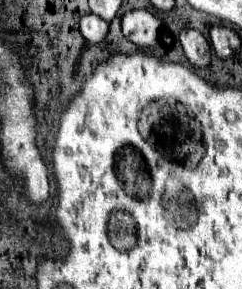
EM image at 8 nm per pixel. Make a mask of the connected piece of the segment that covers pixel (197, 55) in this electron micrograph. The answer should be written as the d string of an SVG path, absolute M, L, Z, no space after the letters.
M186 29L180 33L180 43L188 61L194 67L208 67L210 65L210 45L204 35L196 29Z

